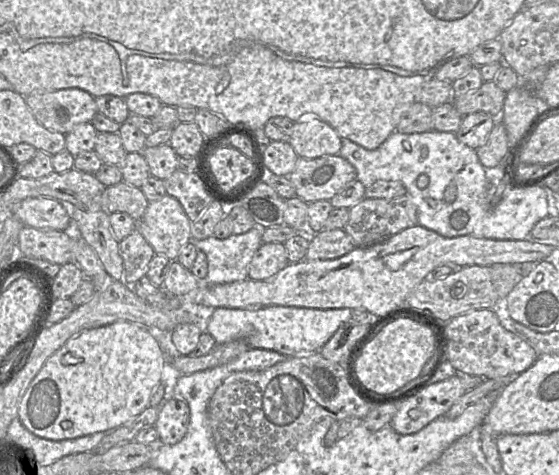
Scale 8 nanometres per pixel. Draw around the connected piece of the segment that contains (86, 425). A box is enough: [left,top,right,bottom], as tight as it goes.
[18,321,167,441]

